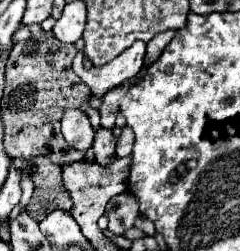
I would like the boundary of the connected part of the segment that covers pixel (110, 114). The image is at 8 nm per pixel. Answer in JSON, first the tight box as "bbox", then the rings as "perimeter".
{"bbox":[98,86,126,130],"perimeter":[[[124,86],[112,88],[110,92],[104,94],[102,106],[98,108],[100,110],[100,118],[102,118],[102,122],[100,122],[102,128],[108,128],[108,130],[114,128],[114,120],[116,120],[116,114],[120,110],[120,100],[122,100],[124,94],[126,94],[126,88]]]}

